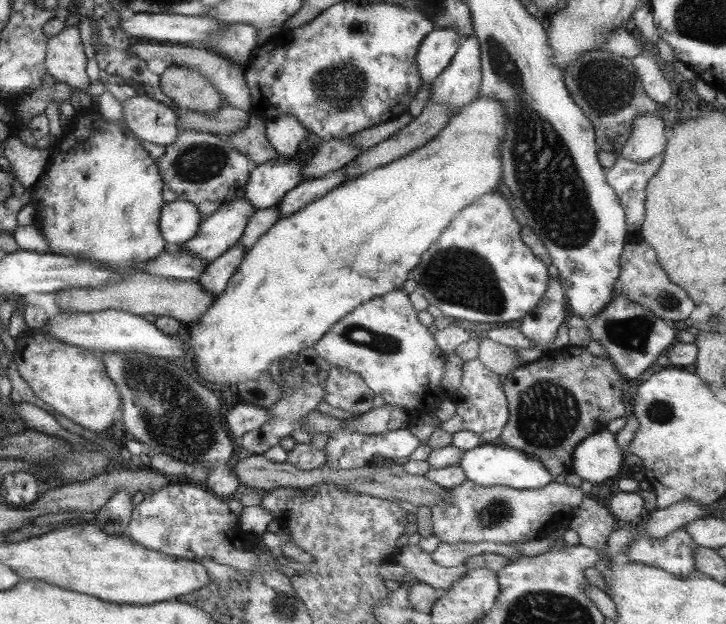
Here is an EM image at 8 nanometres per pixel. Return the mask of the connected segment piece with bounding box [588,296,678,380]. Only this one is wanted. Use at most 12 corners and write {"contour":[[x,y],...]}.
{"contour":[[615,296],[588,319],[624,377],[677,342],[671,323]]}

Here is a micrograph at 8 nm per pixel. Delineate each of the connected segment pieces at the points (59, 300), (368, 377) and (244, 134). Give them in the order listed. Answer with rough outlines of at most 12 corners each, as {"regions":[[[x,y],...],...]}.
{"regions":[[[134,273],[56,292],[64,313],[124,310],[199,322],[215,296],[199,282]],[[404,292],[314,348],[410,416],[443,392],[442,349]],[[252,114],[230,143],[257,165],[277,159],[266,122]]]}

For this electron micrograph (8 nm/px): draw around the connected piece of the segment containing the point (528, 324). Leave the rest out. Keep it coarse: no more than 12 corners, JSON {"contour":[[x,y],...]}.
{"contour":[[554,278],[519,330],[538,349],[564,325],[564,286]]}

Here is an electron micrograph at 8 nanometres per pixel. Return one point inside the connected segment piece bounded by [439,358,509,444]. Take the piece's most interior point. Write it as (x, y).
(481, 405)

